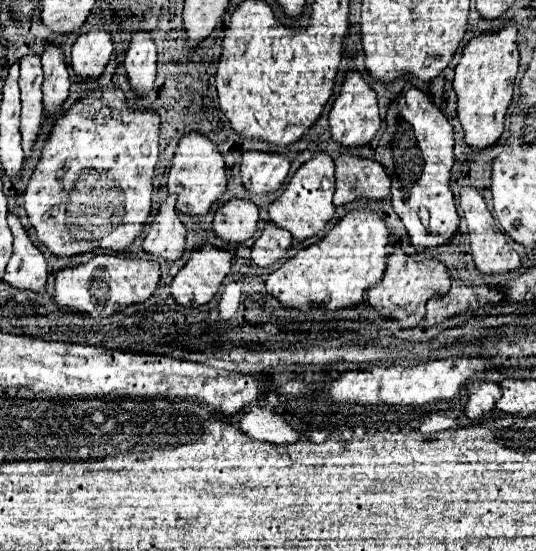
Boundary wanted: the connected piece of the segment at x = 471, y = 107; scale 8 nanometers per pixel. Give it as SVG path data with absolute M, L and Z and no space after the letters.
M509 21L497 33L475 35L463 49L463 57L455 69L453 89L457 93L457 117L465 129L465 143L473 151L483 151L499 141L505 129L505 113L513 99L513 83L519 67L517 29Z

